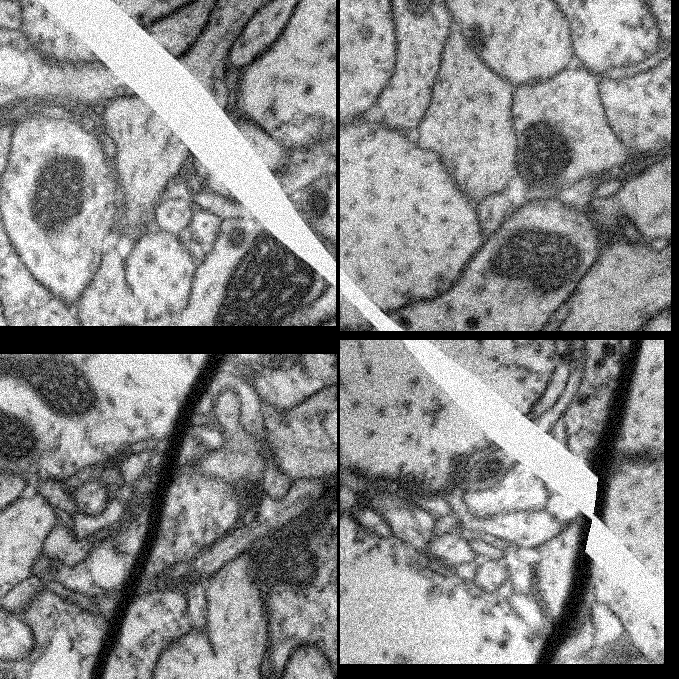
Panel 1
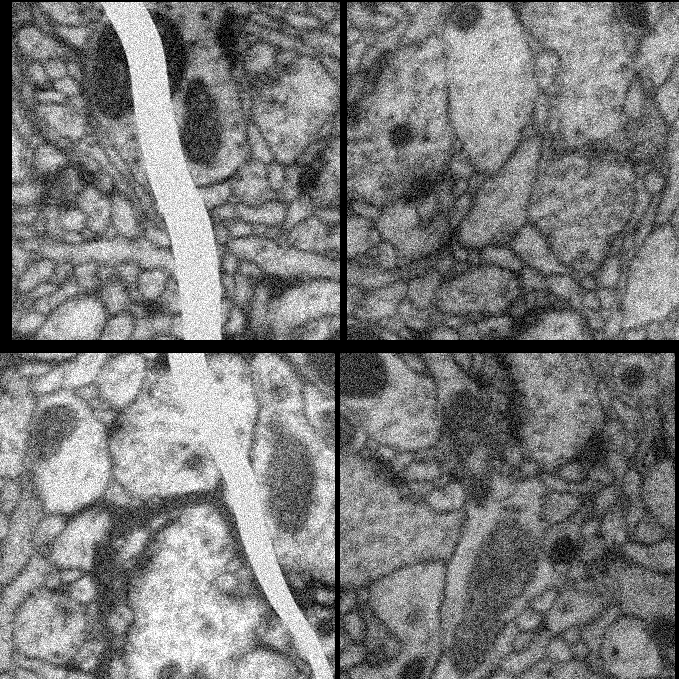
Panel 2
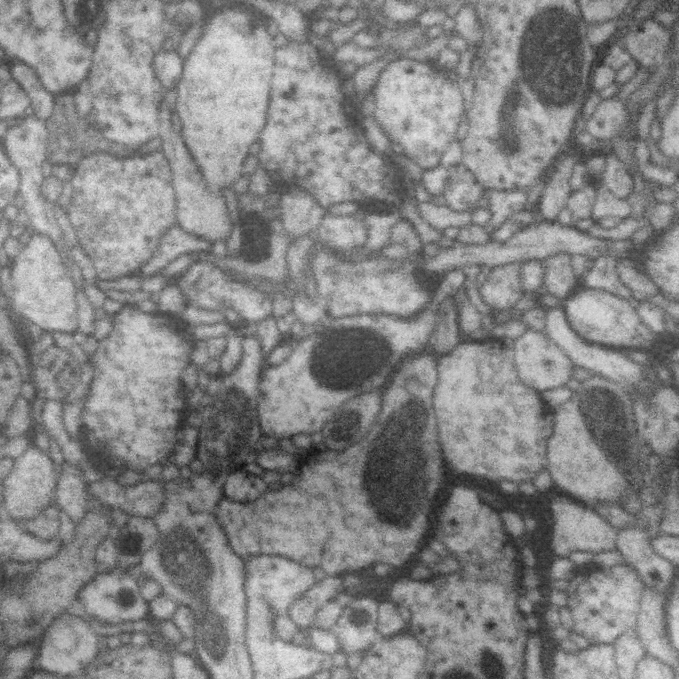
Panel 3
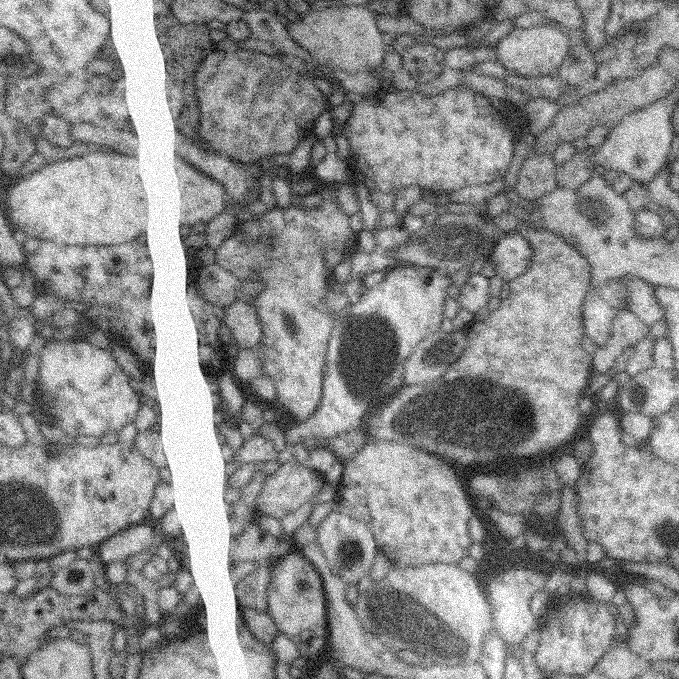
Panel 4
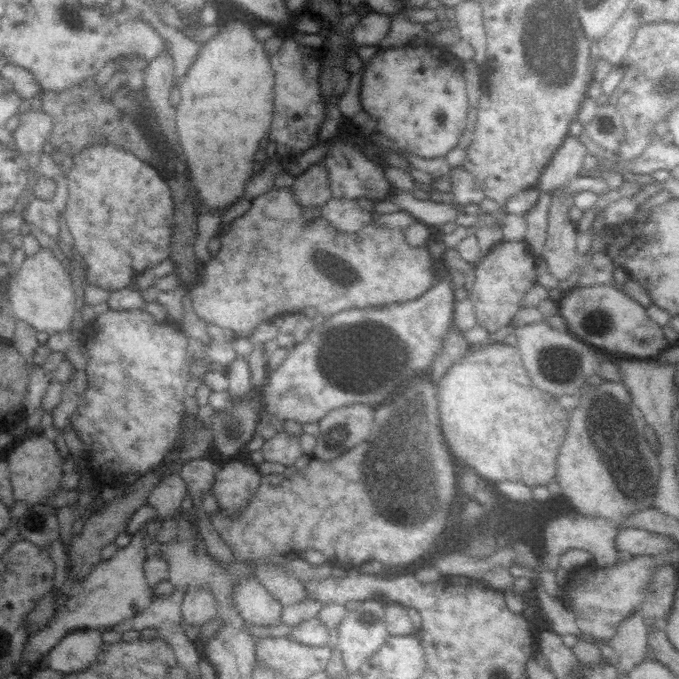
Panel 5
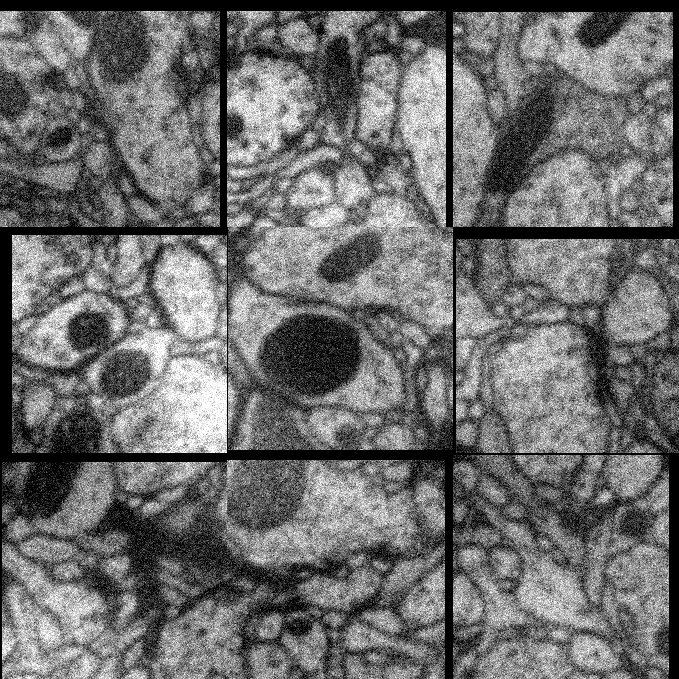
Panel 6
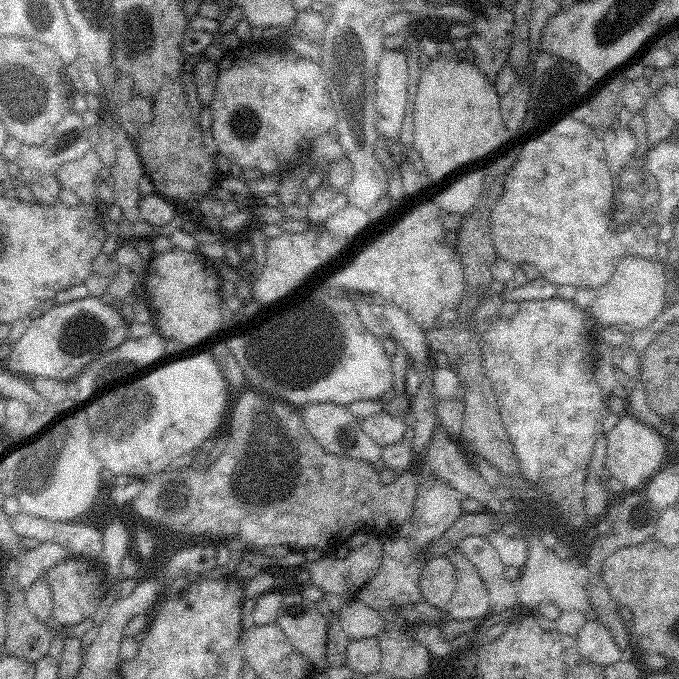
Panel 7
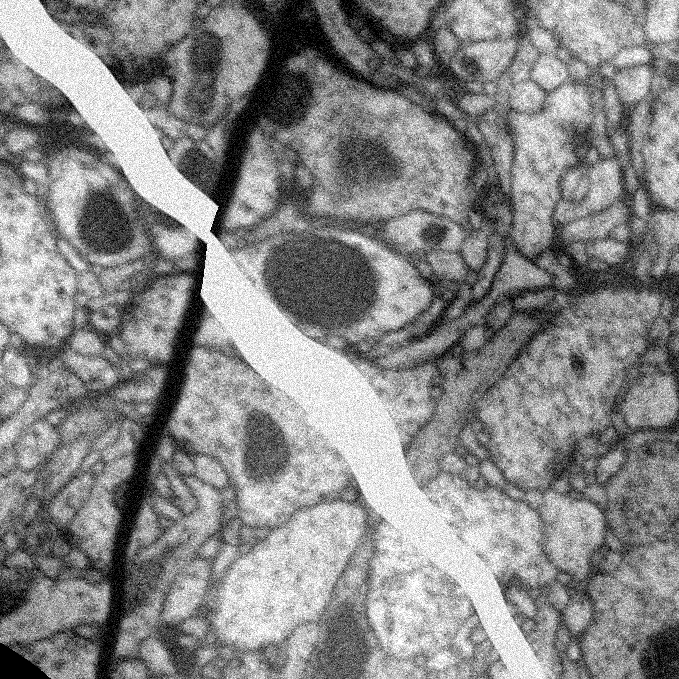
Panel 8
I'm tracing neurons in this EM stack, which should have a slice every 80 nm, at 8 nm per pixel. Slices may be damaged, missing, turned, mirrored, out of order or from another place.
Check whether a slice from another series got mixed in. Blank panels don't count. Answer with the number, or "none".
1

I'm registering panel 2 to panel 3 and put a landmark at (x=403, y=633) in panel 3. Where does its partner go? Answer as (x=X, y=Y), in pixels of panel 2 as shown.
(x=259, y=649)

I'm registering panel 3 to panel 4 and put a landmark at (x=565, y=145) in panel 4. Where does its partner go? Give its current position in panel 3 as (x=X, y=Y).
(x=122, y=522)

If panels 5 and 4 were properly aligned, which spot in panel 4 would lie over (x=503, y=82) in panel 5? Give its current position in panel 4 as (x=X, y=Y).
(x=55, y=470)

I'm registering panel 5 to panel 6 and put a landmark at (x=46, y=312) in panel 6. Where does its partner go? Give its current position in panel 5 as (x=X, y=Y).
(x=643, y=303)

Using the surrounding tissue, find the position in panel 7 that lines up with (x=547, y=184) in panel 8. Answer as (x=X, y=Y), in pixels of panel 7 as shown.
(x=420, y=561)

